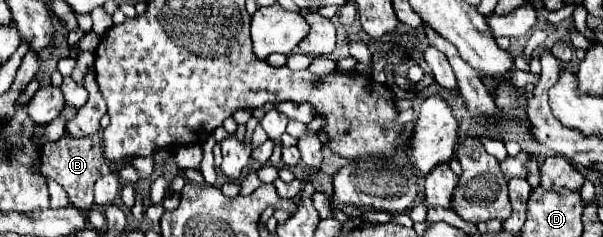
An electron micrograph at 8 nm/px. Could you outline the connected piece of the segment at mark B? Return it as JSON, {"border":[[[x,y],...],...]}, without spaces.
{"border":[[[65,134],[57,142],[47,142],[41,148],[41,174],[49,180],[55,180],[61,184],[69,196],[69,202],[79,210],[91,210],[93,202],[93,184],[99,176],[111,174],[111,168],[107,164],[107,158],[103,156],[103,144],[101,136],[85,136],[85,138],[73,138]]]}

